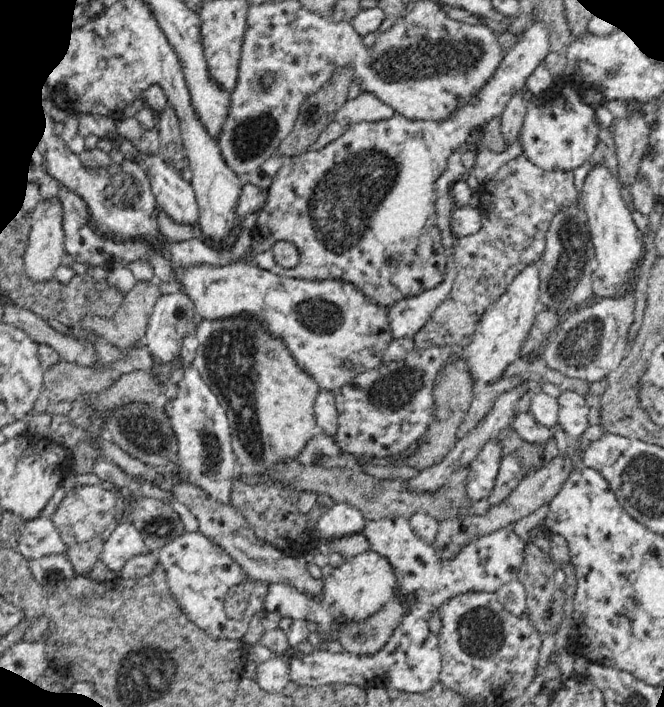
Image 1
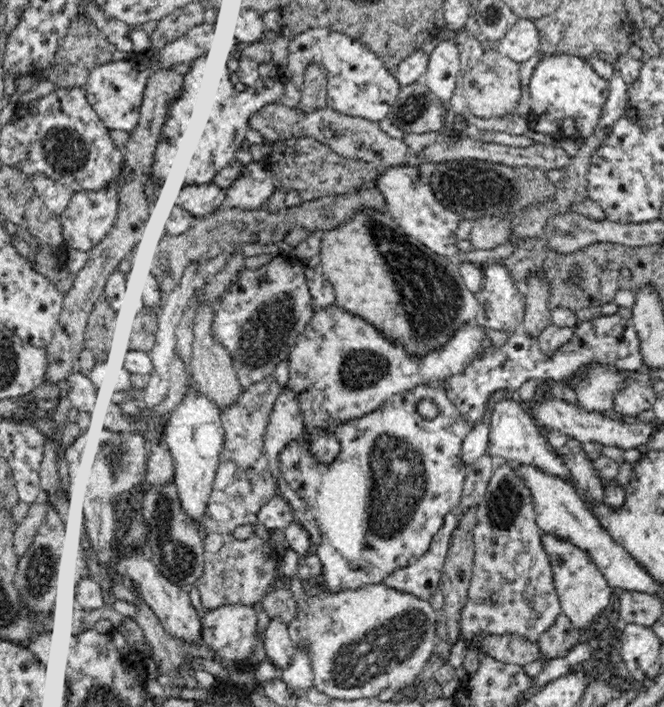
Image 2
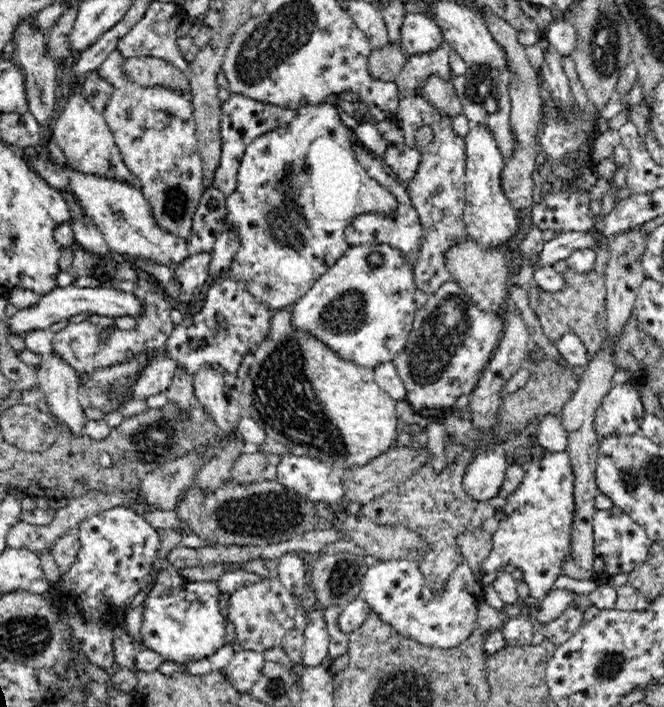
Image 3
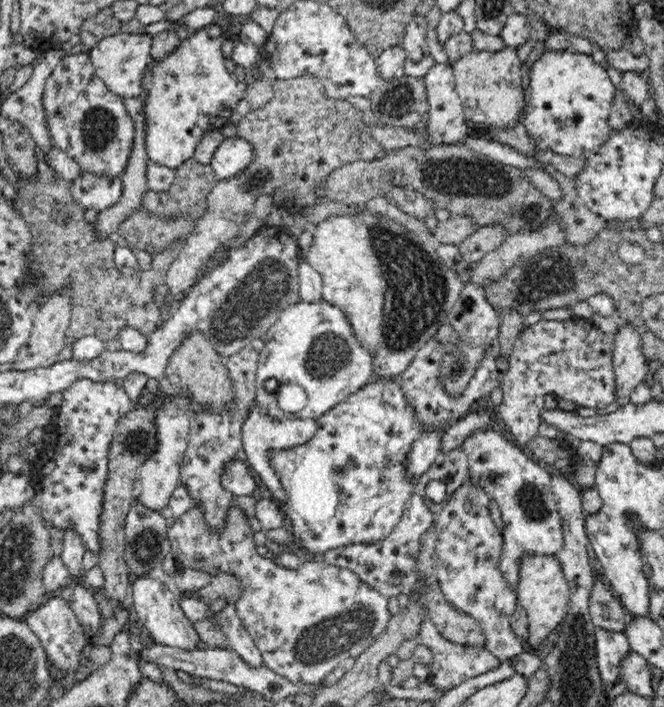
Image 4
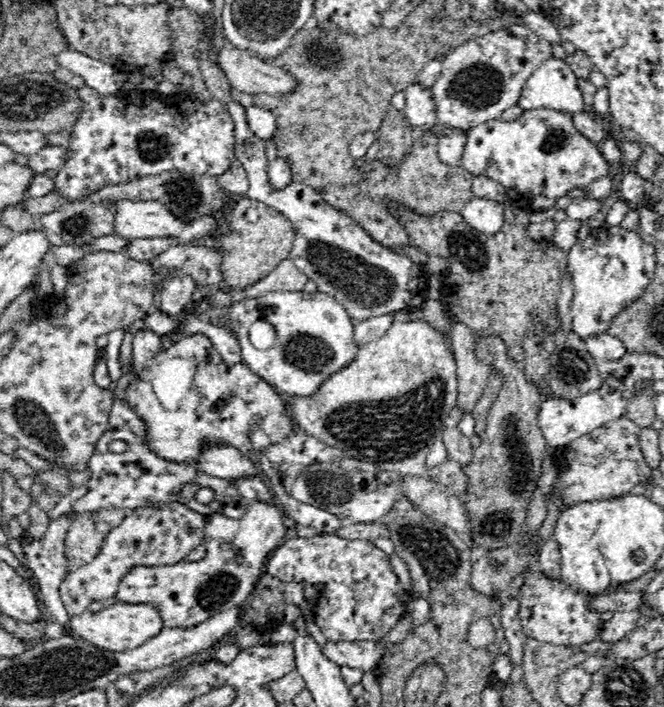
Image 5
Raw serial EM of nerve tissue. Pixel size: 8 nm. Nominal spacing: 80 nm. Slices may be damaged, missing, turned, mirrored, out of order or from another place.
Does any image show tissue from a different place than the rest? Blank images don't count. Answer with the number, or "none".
none

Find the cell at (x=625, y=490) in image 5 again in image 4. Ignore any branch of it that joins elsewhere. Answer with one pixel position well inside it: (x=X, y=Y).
(x=491, y=85)

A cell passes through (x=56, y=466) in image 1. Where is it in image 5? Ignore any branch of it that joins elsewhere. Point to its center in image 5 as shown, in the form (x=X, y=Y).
(x=602, y=543)

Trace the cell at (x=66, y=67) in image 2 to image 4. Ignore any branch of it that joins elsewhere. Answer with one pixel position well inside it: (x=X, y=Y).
(x=102, y=24)

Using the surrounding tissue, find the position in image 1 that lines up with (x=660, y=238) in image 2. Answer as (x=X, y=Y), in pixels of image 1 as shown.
(x=4, y=306)

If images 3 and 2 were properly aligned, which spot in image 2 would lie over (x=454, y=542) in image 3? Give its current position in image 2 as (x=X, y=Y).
(x=291, y=125)

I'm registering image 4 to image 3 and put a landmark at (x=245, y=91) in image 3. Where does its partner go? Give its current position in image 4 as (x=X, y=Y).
(x=377, y=593)

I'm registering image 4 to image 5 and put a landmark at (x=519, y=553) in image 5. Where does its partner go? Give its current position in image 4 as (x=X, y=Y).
(x=563, y=197)

